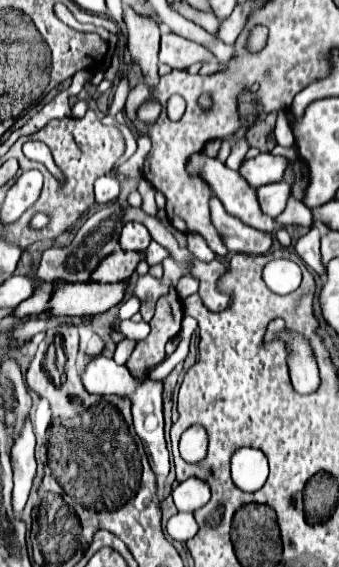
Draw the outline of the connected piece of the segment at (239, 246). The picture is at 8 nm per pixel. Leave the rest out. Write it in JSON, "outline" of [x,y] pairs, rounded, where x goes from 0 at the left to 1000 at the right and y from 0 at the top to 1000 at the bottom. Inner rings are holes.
{"outline":[[[622,349],[622,388],[640,409],[658,416],[676,444],[729,444],[729,448],[782,448],[811,427],[799,409],[776,409],[717,395],[705,384],[681,381],[646,349]]]}

